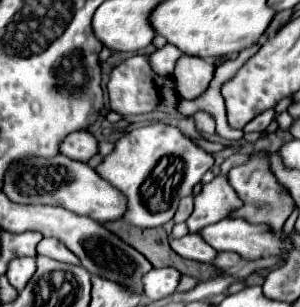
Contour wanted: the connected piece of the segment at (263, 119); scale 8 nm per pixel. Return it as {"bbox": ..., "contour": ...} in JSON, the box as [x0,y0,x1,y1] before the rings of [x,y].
{"bbox":[244,109,276,133],"contour":[[[268,109],[268,111],[260,113],[258,117],[254,117],[254,119],[244,127],[244,133],[250,133],[250,131],[264,131],[264,129],[270,125],[270,121],[274,119],[274,115],[276,115],[274,109]]]}

